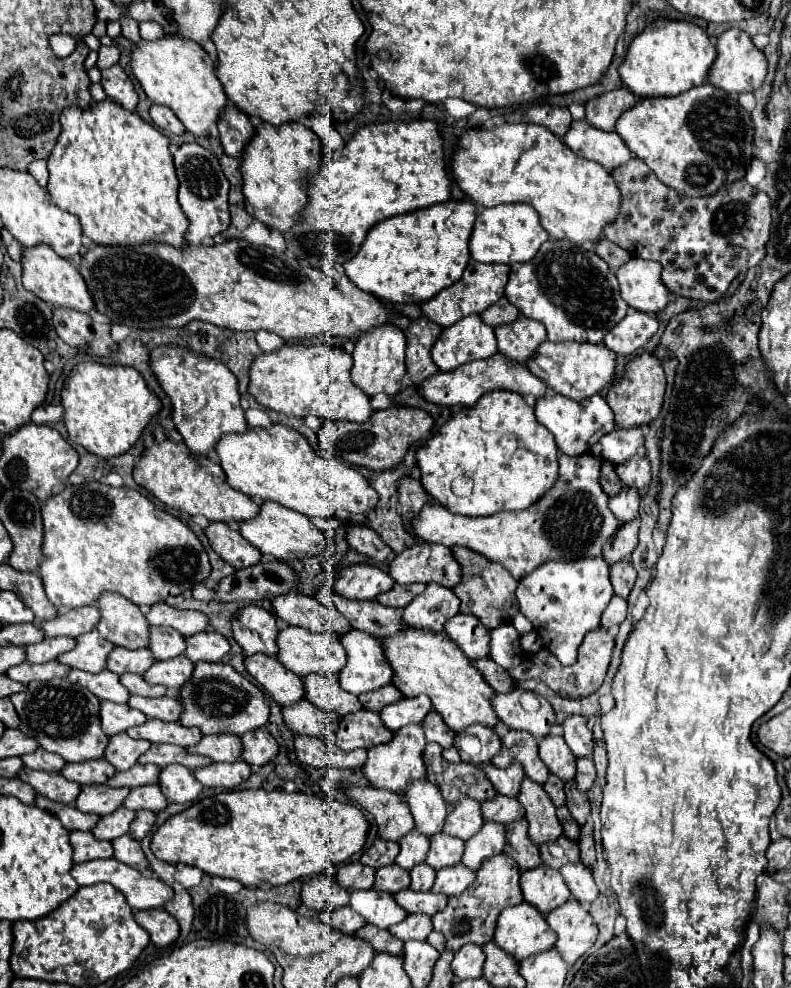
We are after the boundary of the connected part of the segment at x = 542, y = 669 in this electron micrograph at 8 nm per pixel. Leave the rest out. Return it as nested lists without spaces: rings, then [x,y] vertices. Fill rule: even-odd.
[[[598,628],[596,632],[590,632],[578,652],[578,662],[574,666],[562,666],[558,664],[558,660],[552,656],[552,652],[548,652],[548,648],[542,648],[540,652],[528,656],[518,668],[514,668],[510,672],[510,676],[514,680],[528,680],[528,678],[538,678],[544,684],[548,684],[548,688],[552,688],[554,692],[558,692],[564,698],[586,698],[590,694],[594,694],[606,676],[608,664],[610,664],[610,656],[612,656],[612,648],[614,648],[614,638],[610,636],[610,632],[606,628]]]

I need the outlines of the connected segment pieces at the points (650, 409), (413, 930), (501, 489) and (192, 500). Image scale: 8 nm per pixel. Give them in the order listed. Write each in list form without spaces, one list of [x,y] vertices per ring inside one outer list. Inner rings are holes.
[[[644,352],[642,356],[634,358],[626,368],[626,376],[620,382],[616,382],[608,390],[608,396],[606,396],[614,412],[616,426],[618,428],[638,428],[638,426],[650,424],[654,418],[658,418],[662,410],[664,392],[666,392],[666,374],[662,370],[660,360],[650,352]]]
[[[406,916],[406,920],[402,920],[400,924],[394,924],[390,928],[390,934],[396,936],[398,940],[402,942],[408,942],[408,940],[426,940],[428,934],[432,932],[432,920],[430,916]]]
[[[494,390],[484,394],[476,406],[456,412],[438,432],[416,452],[422,484],[426,492],[454,514],[462,516],[492,516],[498,512],[516,512],[532,506],[558,480],[558,448],[542,424],[534,416],[534,408],[520,394]]]
[[[164,440],[154,448],[148,448],[144,452],[142,462],[134,468],[134,480],[142,488],[152,492],[168,508],[176,508],[190,516],[202,514],[210,522],[238,524],[242,520],[252,520],[260,514],[260,506],[252,498],[244,496],[242,492],[236,492],[226,482],[224,470],[218,462],[194,456],[184,442],[174,444],[170,440]]]

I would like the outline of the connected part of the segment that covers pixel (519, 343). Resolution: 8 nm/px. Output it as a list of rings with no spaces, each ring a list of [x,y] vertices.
[[[518,316],[516,322],[498,326],[494,330],[498,338],[498,352],[516,362],[530,360],[536,354],[538,346],[548,340],[544,324],[526,316]]]

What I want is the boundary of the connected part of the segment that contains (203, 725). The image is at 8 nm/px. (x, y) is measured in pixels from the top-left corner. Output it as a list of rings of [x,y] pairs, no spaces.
[[[196,664],[192,680],[180,690],[180,698],[184,700],[184,714],[180,724],[196,726],[204,734],[246,734],[250,730],[262,728],[268,722],[270,708],[264,700],[264,694],[248,682],[240,672],[236,672],[230,664]]]

